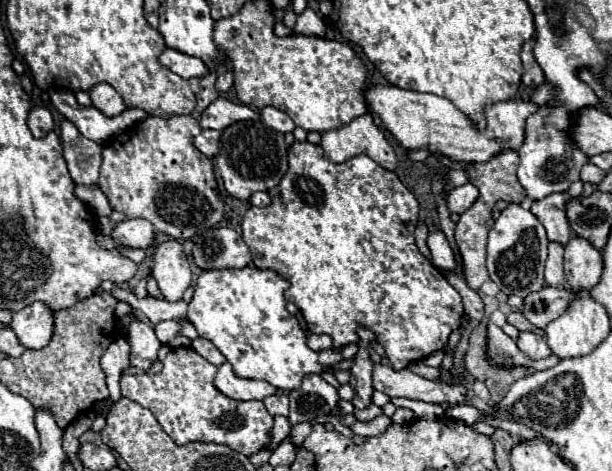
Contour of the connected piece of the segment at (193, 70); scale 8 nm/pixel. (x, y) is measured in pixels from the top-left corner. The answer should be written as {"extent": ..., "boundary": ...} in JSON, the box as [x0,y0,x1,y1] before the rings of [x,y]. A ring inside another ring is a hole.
{"extent":[160,47,208,79],"boundary":[[[166,47],[160,53],[160,63],[164,67],[168,67],[170,71],[174,71],[176,75],[180,75],[182,79],[190,79],[190,77],[204,77],[208,73],[208,69],[204,67],[204,63],[198,57],[186,55],[182,51],[174,51],[170,47]]]}

